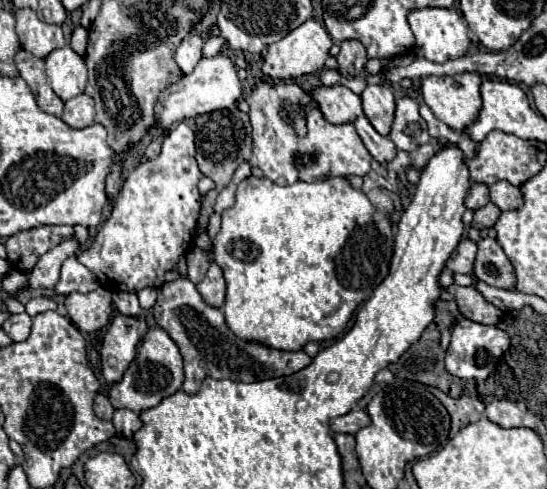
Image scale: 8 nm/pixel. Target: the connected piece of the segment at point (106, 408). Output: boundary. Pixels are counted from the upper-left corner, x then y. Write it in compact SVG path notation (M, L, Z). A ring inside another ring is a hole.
M97 395L95 397L95 413L97 413L97 417L101 417L101 419L105 419L105 421L111 421L113 419L113 405L111 405L111 401L105 397L105 395Z

